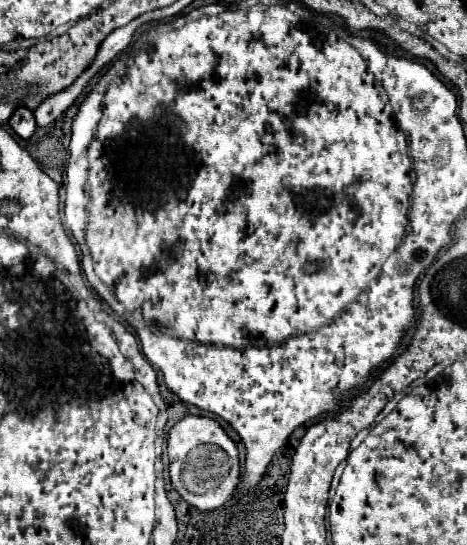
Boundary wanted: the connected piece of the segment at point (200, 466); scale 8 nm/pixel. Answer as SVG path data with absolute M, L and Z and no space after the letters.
M188 415L180 419L168 431L168 459L174 489L184 501L200 511L220 509L226 501L230 501L242 477L236 443L228 437L220 423L210 417Z

